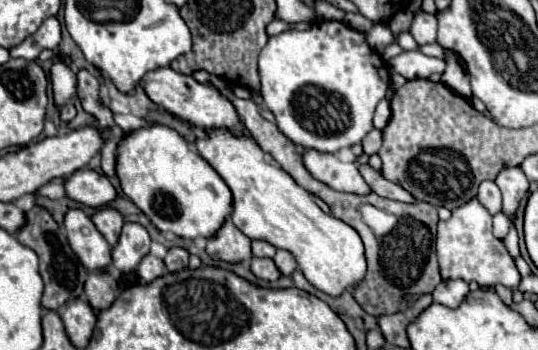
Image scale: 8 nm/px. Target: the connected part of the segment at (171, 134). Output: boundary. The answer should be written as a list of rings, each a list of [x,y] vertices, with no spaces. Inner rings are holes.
[[[152,124],[148,130],[146,128],[134,130],[118,144],[116,158],[118,158],[116,174],[120,178],[124,194],[152,220],[152,224],[160,232],[172,232],[186,240],[212,238],[216,236],[220,226],[230,218],[232,214],[230,188],[226,186],[226,182],[222,182],[222,178],[218,178],[218,172],[204,158],[190,150],[188,142],[176,130],[160,124]]]

